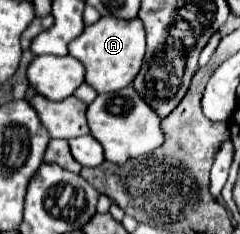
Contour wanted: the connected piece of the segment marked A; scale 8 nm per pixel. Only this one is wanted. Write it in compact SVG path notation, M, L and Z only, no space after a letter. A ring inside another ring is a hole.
M101 16L99 22L87 26L81 36L69 44L69 54L81 60L87 68L85 80L101 92L117 92L133 82L145 56L145 30L139 18L119 20L115 16Z

